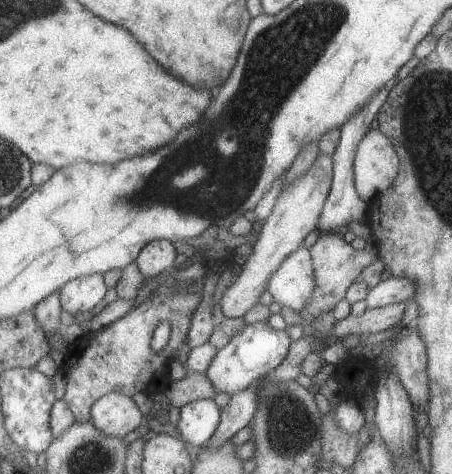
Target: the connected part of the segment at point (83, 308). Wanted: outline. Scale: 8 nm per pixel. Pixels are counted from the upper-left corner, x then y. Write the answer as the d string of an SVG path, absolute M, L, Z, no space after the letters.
M99 273L70 280L58 290L60 307L72 316L77 312L89 312L103 302L107 290Z

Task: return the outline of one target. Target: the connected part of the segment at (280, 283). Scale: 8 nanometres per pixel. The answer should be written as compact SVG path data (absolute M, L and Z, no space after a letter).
M297 247L273 271L266 290L273 301L296 313L306 305L314 289L314 272L308 249Z

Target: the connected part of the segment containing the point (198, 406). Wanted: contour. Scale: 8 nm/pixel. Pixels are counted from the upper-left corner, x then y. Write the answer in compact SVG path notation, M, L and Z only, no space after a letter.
M197 399L179 409L179 419L173 431L181 440L201 446L213 434L220 419L220 410L213 400Z

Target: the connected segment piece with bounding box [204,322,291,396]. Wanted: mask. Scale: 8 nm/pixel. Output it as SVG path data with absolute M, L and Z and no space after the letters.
M268 322L246 324L217 351L204 374L217 393L226 392L231 396L271 372L285 358L290 342L285 330L273 329Z

